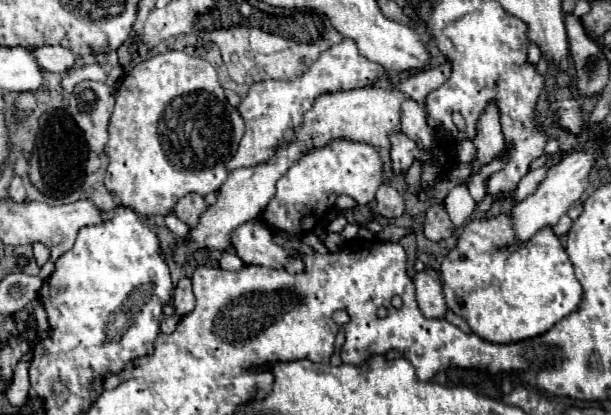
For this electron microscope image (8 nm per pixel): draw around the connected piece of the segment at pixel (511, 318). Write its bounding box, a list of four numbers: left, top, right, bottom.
[440,216,582,344]

